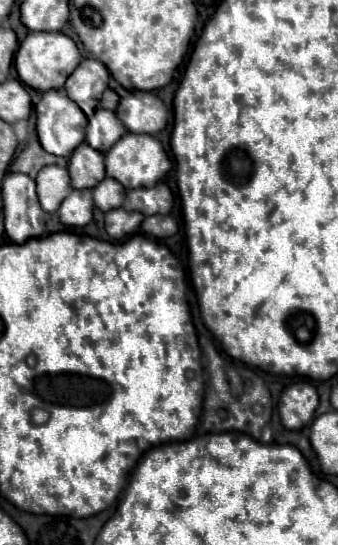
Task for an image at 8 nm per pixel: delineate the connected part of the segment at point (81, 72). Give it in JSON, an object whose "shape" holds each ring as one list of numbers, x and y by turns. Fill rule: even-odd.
{"shape":[[84,59,66,81,68,97,86,113,94,115,104,89,108,87,110,73,96,59]]}

